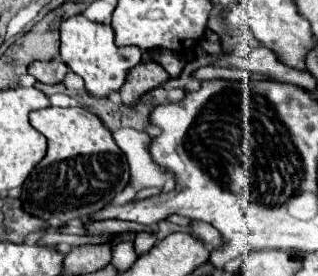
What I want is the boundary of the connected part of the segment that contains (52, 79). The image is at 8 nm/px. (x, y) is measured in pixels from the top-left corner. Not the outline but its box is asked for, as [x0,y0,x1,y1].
[29,61,69,85]

